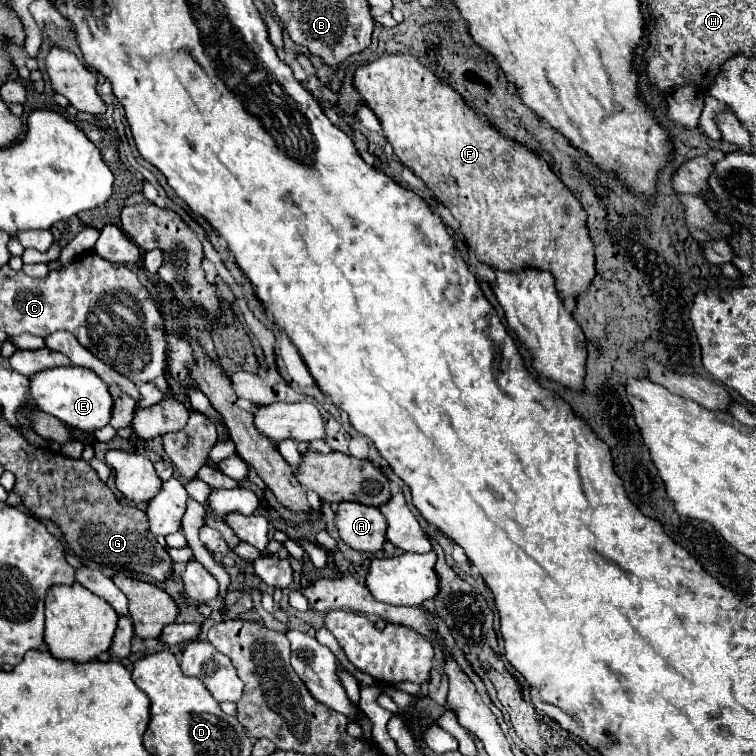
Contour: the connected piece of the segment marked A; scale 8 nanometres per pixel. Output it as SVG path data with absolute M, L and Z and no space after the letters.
M341 502L335 514L341 540L359 552L379 552L385 544L385 516L379 508L355 502Z

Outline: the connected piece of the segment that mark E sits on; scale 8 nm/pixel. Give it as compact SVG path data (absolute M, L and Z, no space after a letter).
M59 366L33 374L31 382L31 398L39 404L39 410L57 416L71 428L79 428L83 432L95 432L109 424L111 418L111 394L107 384L89 368L81 366Z

